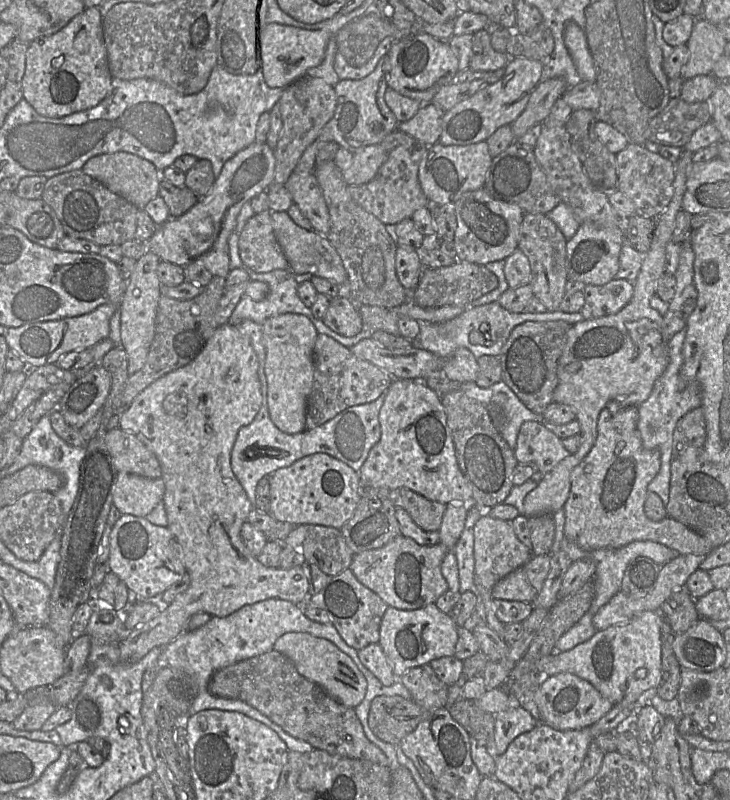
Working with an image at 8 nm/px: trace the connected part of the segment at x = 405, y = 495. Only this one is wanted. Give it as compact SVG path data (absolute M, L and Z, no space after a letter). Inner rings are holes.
M406 488L390 490L388 498L396 508L404 509L424 531L439 530L446 504L428 500Z

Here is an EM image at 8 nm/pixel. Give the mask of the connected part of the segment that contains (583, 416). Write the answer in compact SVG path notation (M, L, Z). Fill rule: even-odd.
M683 149L679 159L675 162L675 179L673 196L655 220L655 229L649 250L645 253L642 266L636 281L633 283L634 292L629 303L618 313L601 318L583 320L572 325L567 333L567 339L562 354L558 360L558 385L553 393L553 402L570 406L580 424L581 444L578 450L560 461L550 472L543 474L535 489L527 494L524 500L527 518L542 514L553 515L563 509L571 489L571 472L584 459L593 447L597 438L597 421L602 409L612 399L624 399L627 406L640 406L650 395L655 381L665 371L668 361L667 327L664 316L650 307L650 298L655 294L658 279L665 273L666 246L672 240L677 213L682 209L682 199L686 190L686 181L693 164L693 153Z

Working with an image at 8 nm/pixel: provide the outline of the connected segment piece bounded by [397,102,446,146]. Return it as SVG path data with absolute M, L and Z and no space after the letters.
M432 102L423 104L411 119L399 123L397 130L431 146L439 142L445 112Z

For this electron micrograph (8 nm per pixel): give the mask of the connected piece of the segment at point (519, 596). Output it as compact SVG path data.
M518 568L498 581L491 591L493 599L533 603L538 592L527 580L524 568Z

